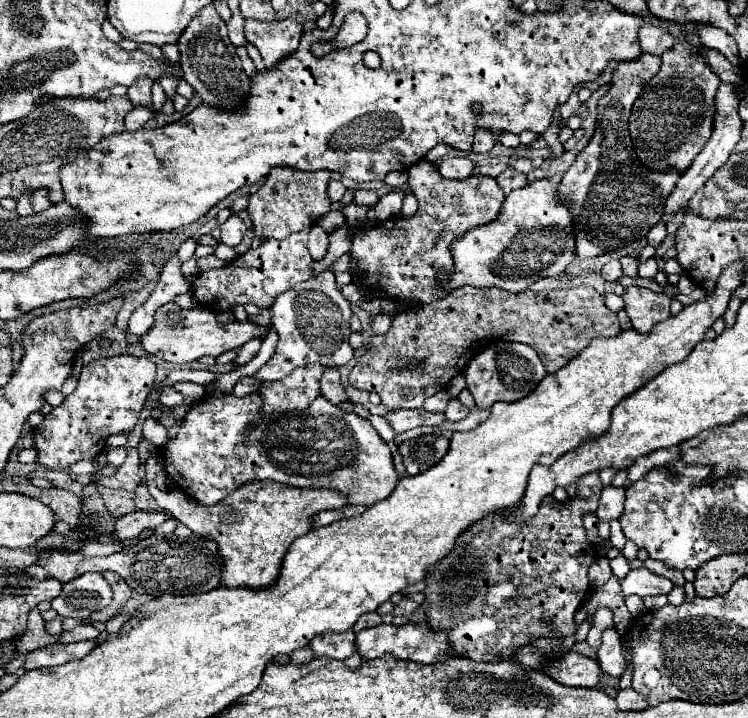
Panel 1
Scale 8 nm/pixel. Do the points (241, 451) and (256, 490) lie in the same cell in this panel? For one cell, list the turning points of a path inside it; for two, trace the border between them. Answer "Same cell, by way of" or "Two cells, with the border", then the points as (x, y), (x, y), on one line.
Two cells, with the border (204, 505), (216, 505), (227, 495), (233, 493), (235, 489), (249, 481), (271, 480), (284, 483), (285, 485), (292, 485), (293, 487), (311, 487)

